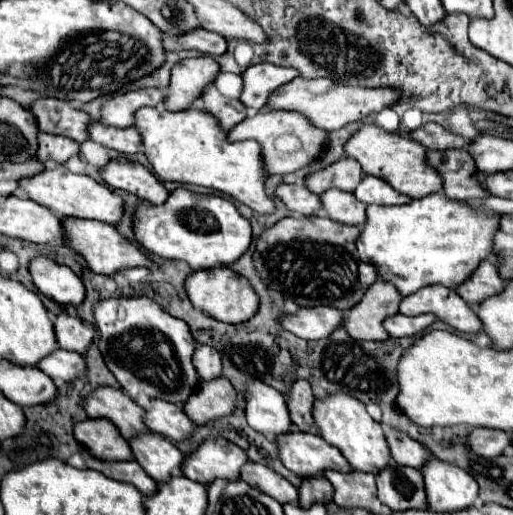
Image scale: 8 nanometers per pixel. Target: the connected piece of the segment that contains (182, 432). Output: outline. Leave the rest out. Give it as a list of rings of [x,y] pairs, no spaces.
[[[152,399],[152,409],[146,411],[144,421],[148,423],[150,431],[156,431],[172,441],[184,441],[196,433],[192,419],[188,419],[180,407],[162,399]]]

